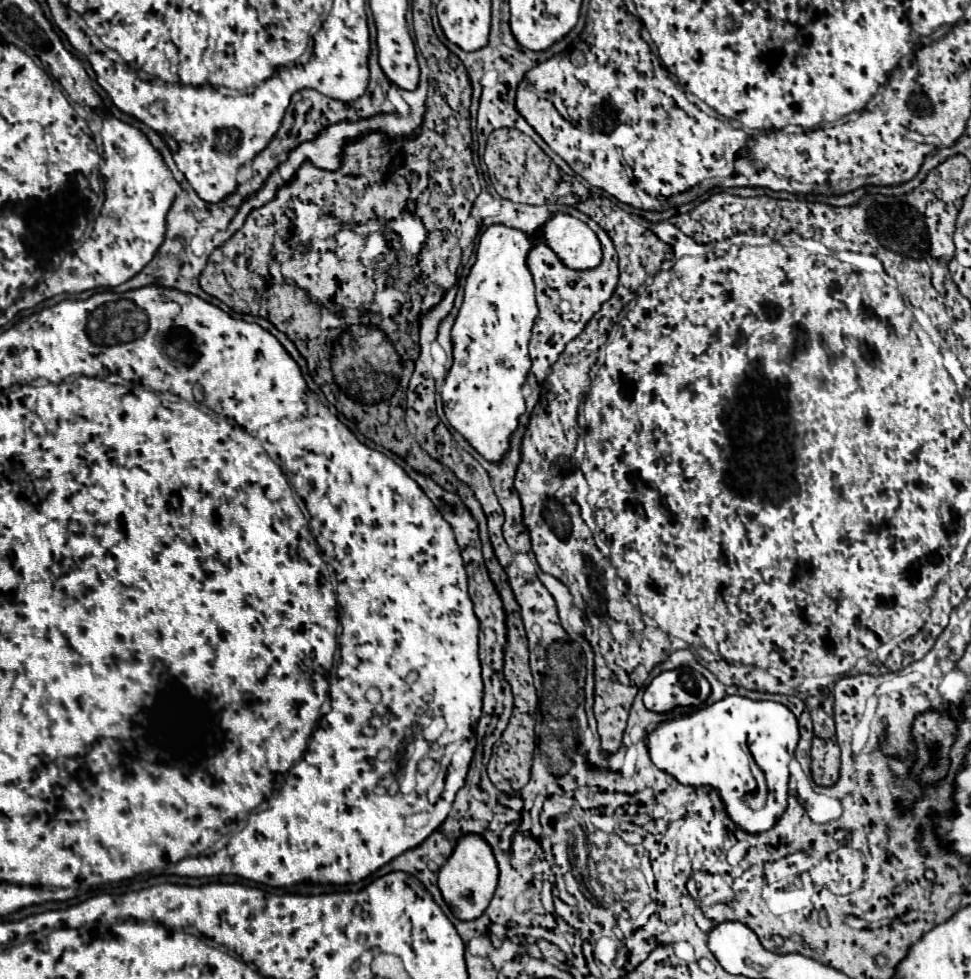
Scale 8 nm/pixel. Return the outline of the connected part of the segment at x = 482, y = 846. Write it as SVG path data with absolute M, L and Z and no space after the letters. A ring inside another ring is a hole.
M467 833L461 839L457 839L451 857L441 867L439 889L445 903L451 907L453 915L461 921L471 921L483 915L483 911L487 909L497 885L497 877L499 877L499 869L491 845L481 835Z

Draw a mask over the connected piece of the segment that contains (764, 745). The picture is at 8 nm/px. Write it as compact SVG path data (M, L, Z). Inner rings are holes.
M729 695L709 707L695 711L693 715L659 723L653 733L647 735L651 759L659 769L673 775L683 785L713 787L719 793L731 821L747 833L763 833L771 829L783 815L787 807L789 761L793 759L797 741L797 719L787 707L775 701L751 701L739 695ZM747 749L755 763L763 769L769 785L767 803L759 811L743 803L743 797L755 793L757 789L757 783L747 765ZM731 773L737 773L733 783Z

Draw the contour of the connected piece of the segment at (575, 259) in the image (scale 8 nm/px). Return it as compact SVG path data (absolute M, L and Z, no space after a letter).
M555 215L543 227L547 245L571 269L591 269L601 263L601 247L597 235L571 215Z

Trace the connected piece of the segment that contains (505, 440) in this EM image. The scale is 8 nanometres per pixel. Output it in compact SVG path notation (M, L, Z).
M505 225L487 227L487 231L479 239L479 247L475 253L477 259L465 281L463 305L451 327L453 365L441 387L443 411L449 425L459 431L471 443L471 447L477 449L477 453L481 453L487 461L493 463L495 459L503 459L503 451L507 451L509 447L509 439L517 427L517 419L525 411L525 397L521 387L531 369L527 343L531 337L533 321L539 313L535 303L533 277L525 265L529 249L531 239L527 239L527 235L523 235L521 231L515 231Z

